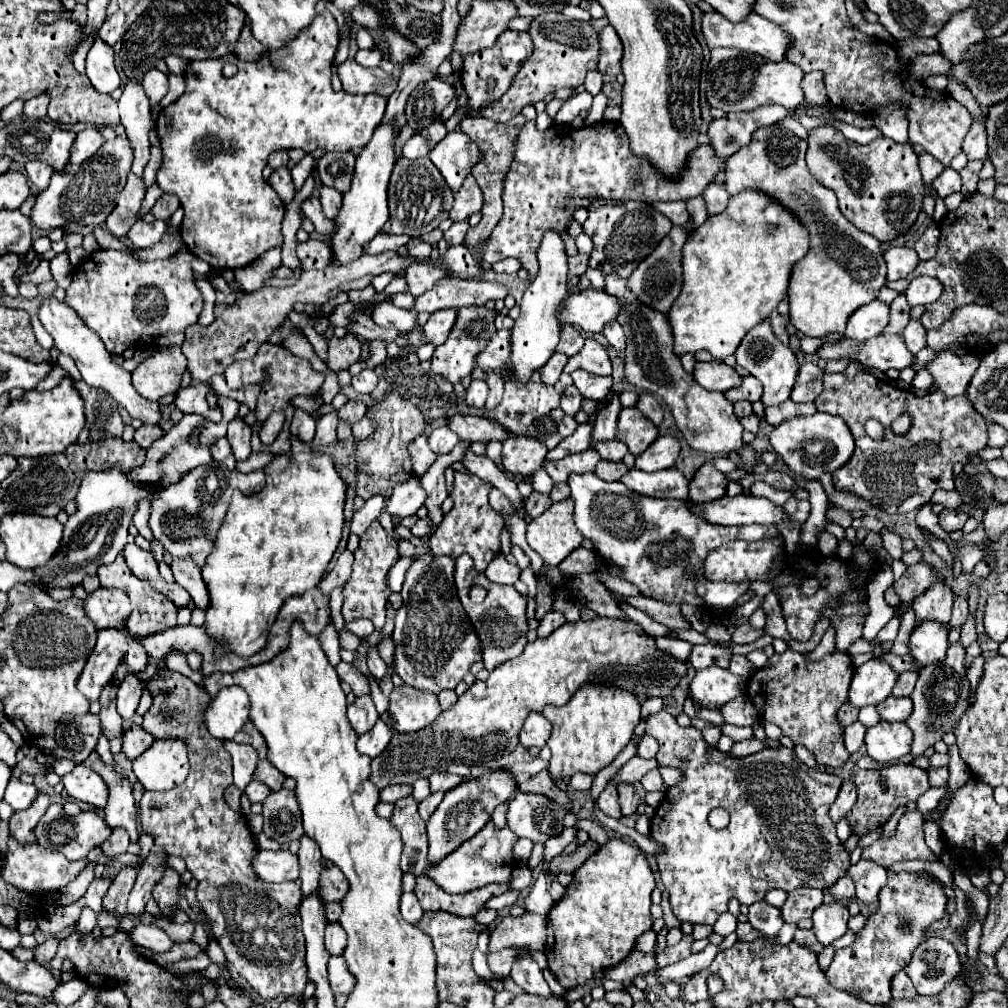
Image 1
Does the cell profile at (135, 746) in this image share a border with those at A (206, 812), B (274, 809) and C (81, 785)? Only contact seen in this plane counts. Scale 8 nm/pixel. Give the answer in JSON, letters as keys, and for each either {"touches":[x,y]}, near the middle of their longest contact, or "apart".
{"A":{"touches":[147,730]},"B":"apart","C":"apart"}

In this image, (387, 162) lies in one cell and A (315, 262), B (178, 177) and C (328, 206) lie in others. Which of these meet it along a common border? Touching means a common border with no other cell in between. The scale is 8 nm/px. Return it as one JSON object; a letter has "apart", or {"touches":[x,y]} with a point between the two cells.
{"A":{"touches":[332,252]},"B":{"touches":[369,140]},"C":{"touches":[340,207]}}

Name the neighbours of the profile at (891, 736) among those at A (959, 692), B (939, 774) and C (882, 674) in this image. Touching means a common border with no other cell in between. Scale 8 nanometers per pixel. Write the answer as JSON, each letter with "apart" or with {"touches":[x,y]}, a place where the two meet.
{"A":{"touches":[912,734]},"B":"apart","C":"apart"}

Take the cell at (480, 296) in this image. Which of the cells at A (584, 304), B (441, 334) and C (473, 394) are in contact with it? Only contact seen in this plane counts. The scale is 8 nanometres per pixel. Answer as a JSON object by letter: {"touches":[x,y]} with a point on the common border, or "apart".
{"A":"apart","B":{"touches":[444,309]},"C":"apart"}

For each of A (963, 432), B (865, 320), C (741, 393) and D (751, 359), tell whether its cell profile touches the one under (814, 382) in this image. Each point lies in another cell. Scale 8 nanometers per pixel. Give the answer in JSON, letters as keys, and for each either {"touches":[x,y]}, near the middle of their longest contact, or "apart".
{"A":{"touches":[822,388]},"B":"apart","C":"apart","D":{"touches":[794,381]}}

